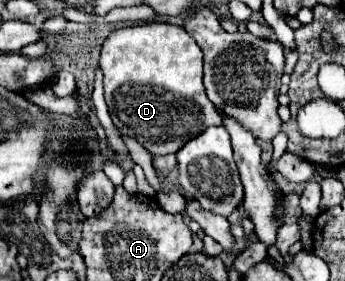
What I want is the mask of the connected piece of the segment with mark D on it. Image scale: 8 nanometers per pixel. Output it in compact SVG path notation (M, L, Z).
M144 24L114 30L102 46L100 70L104 74L104 96L116 128L138 140L152 154L178 152L184 142L202 134L208 126L222 124L220 114L208 100L202 84L202 50L196 40L180 26Z

